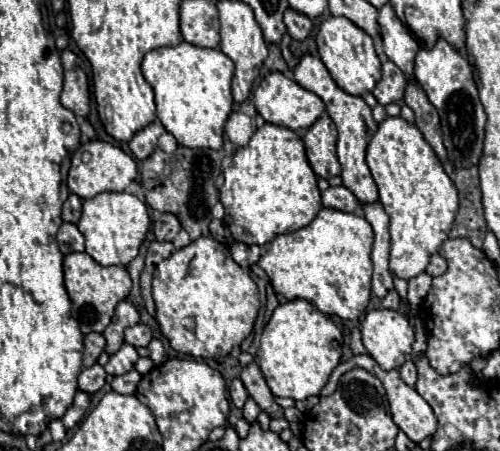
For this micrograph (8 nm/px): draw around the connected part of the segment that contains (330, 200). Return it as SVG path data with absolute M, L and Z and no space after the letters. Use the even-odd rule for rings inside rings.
M339 185L339 187L329 187L327 191L323 191L323 205L339 209L339 211L353 213L353 211L357 211L359 201L347 187Z

